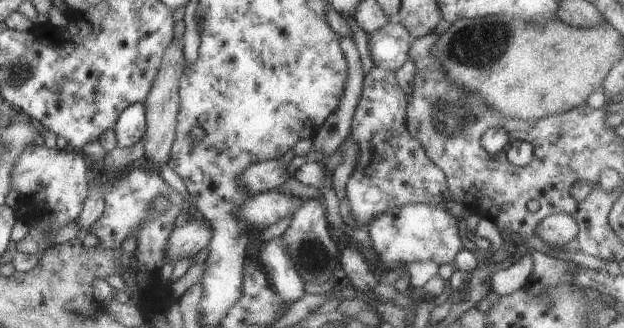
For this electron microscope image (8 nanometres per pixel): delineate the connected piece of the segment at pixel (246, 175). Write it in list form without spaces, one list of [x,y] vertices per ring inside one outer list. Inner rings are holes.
[[[280,157],[252,164],[238,179],[249,195],[261,194],[284,185],[289,180],[287,171],[288,165]]]

